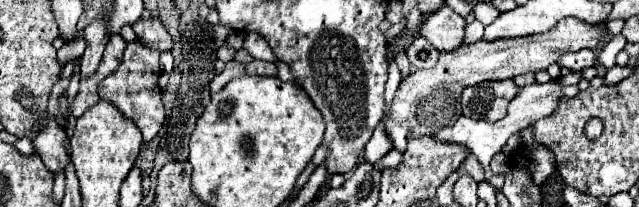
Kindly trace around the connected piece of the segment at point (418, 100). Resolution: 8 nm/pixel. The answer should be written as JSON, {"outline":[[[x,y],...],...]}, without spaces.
{"outline":[[[564,18],[546,34],[492,40],[492,42],[482,40],[472,46],[460,46],[454,52],[442,52],[434,68],[416,70],[400,84],[390,108],[390,116],[386,118],[386,134],[390,136],[394,148],[404,152],[408,140],[418,138],[422,134],[430,136],[444,126],[456,124],[456,120],[462,116],[460,94],[466,86],[474,86],[484,80],[506,80],[518,74],[546,70],[550,64],[558,62],[560,56],[566,52],[596,48],[604,36],[606,30],[600,24],[588,24],[584,20]]]}

